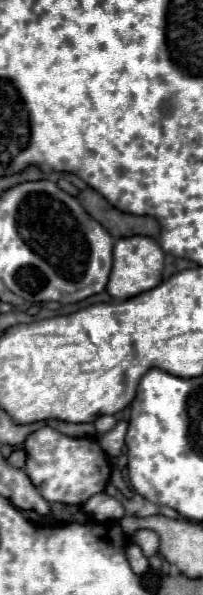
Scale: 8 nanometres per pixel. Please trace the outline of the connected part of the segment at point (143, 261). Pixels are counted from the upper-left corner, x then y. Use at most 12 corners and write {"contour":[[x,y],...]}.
{"contour":[[151,238],[117,240],[109,296],[161,282],[165,252]]}

